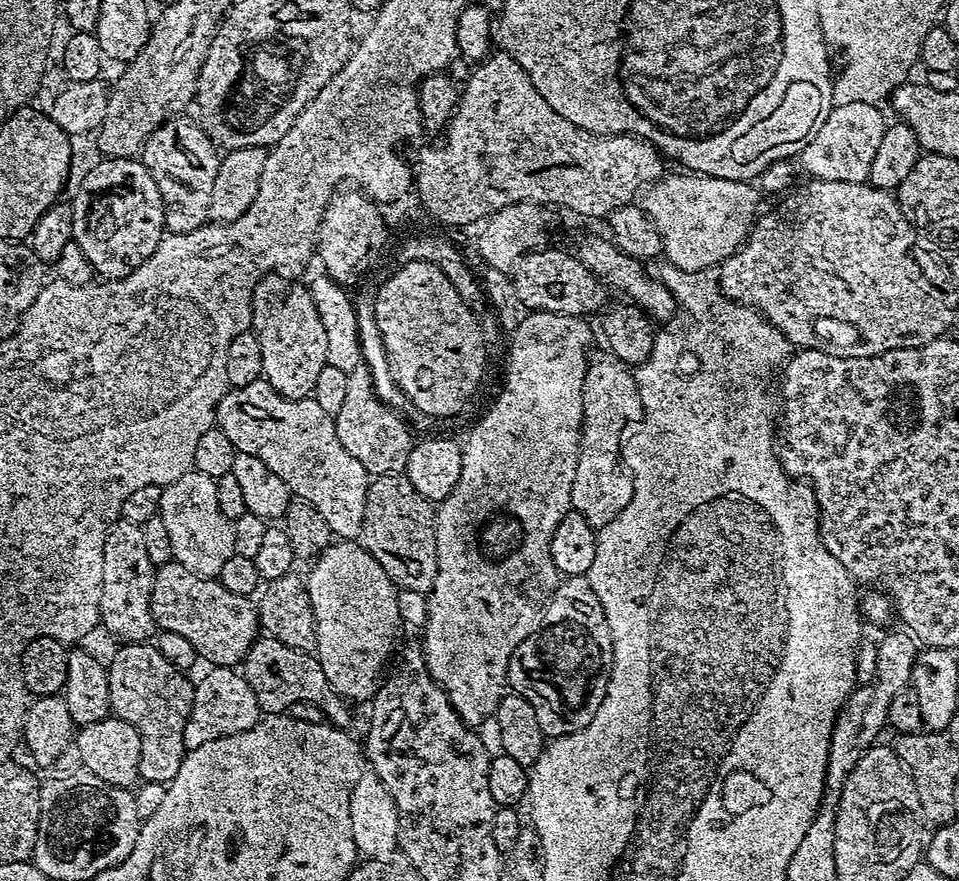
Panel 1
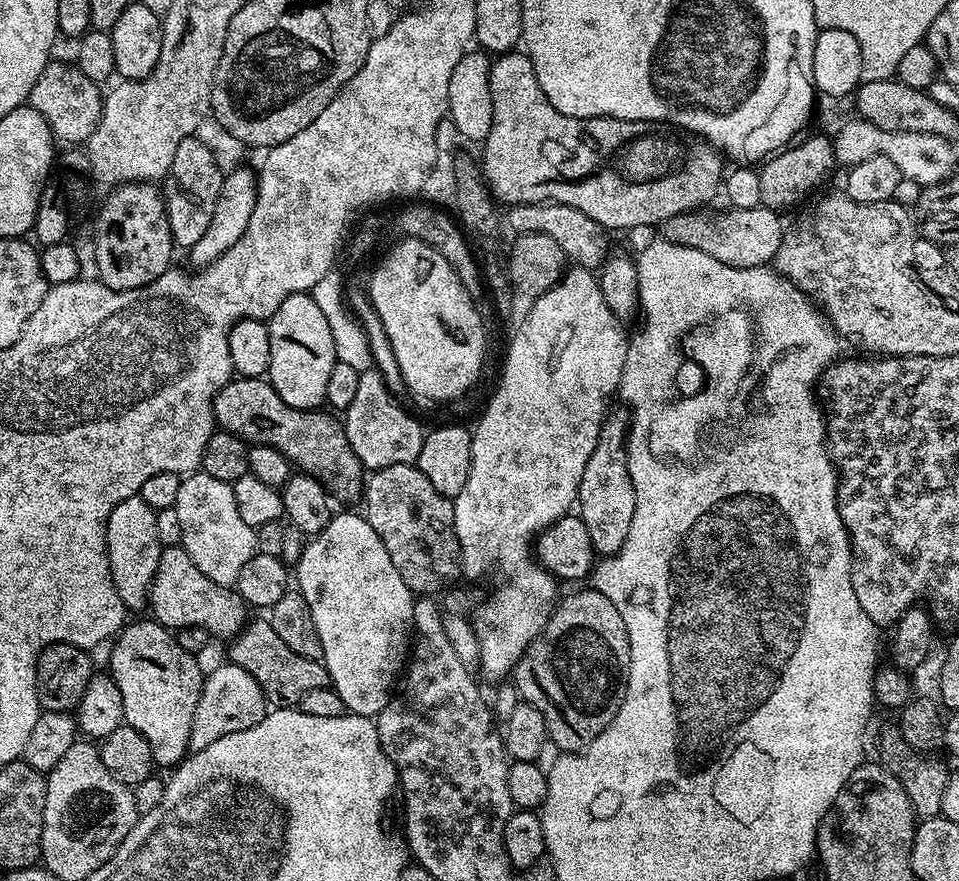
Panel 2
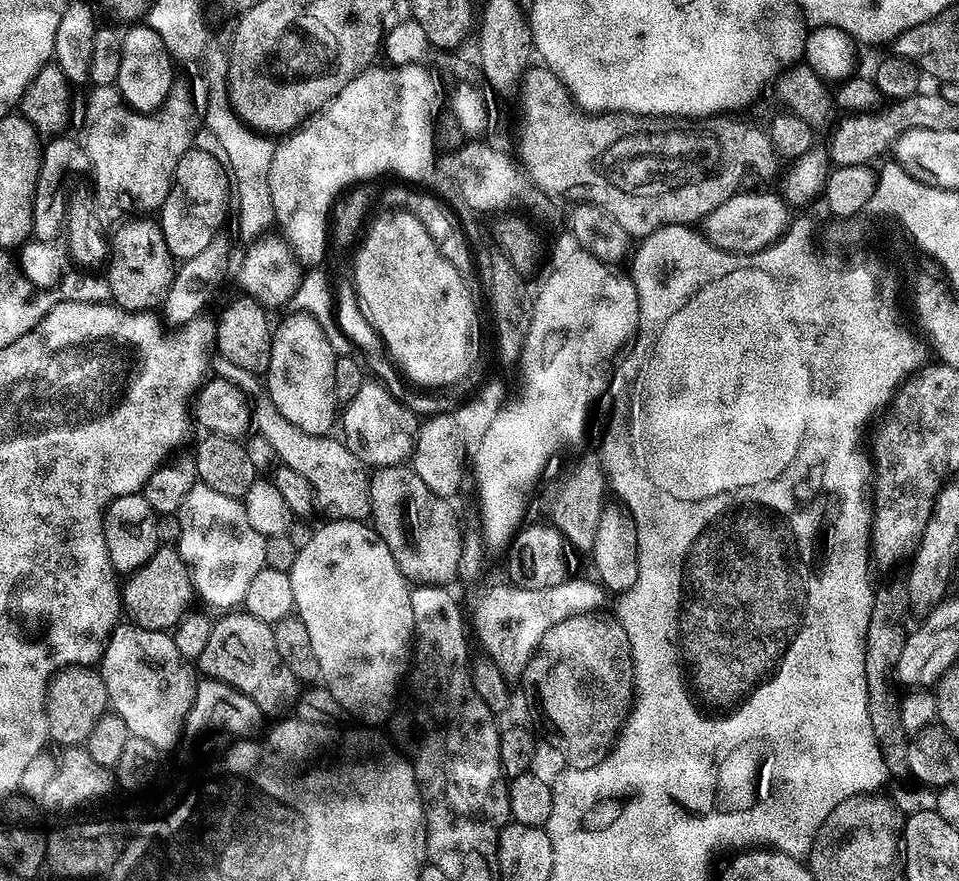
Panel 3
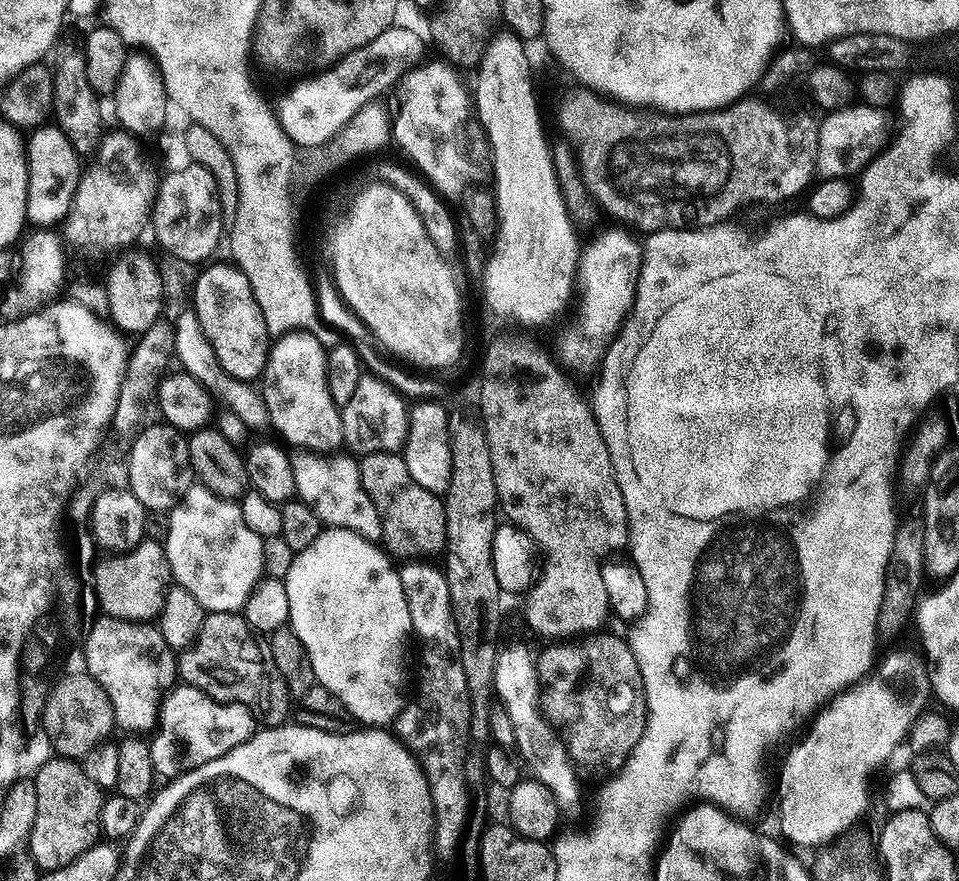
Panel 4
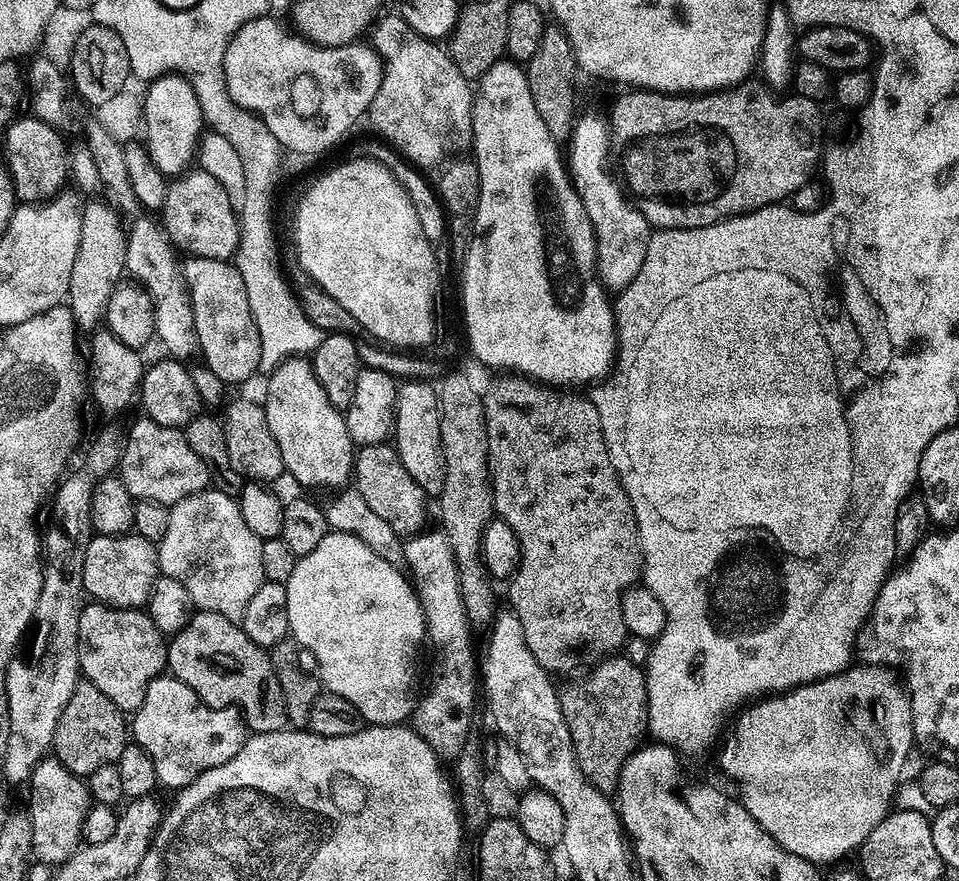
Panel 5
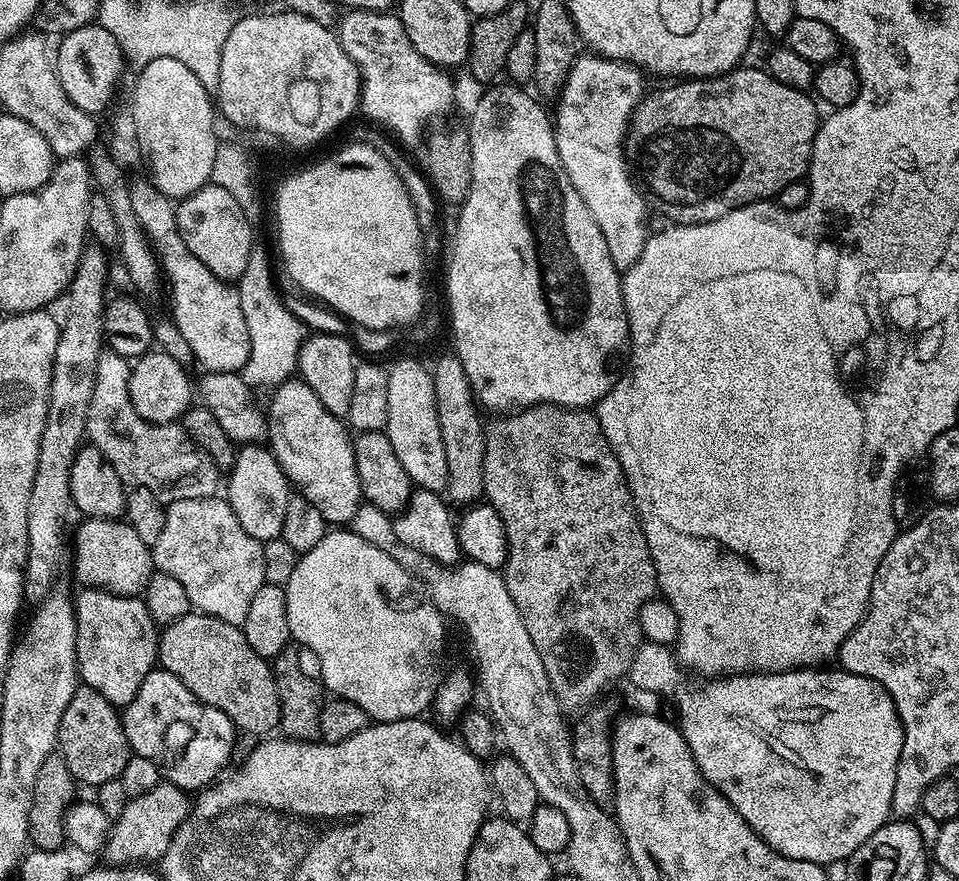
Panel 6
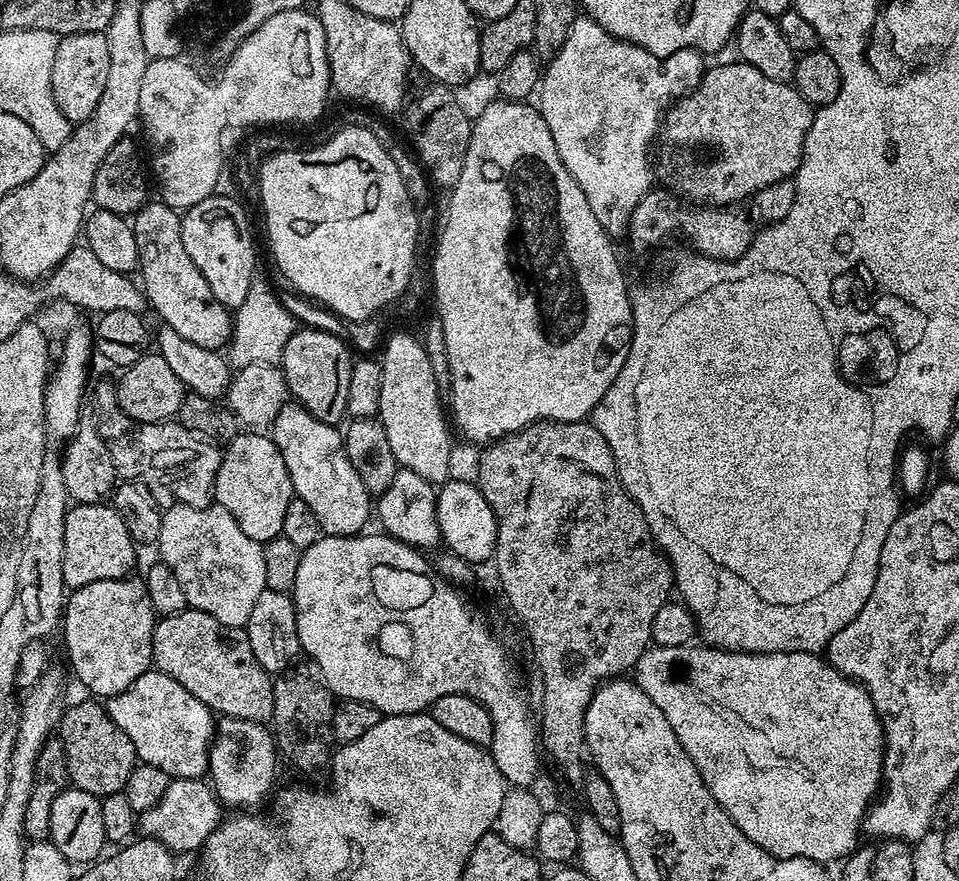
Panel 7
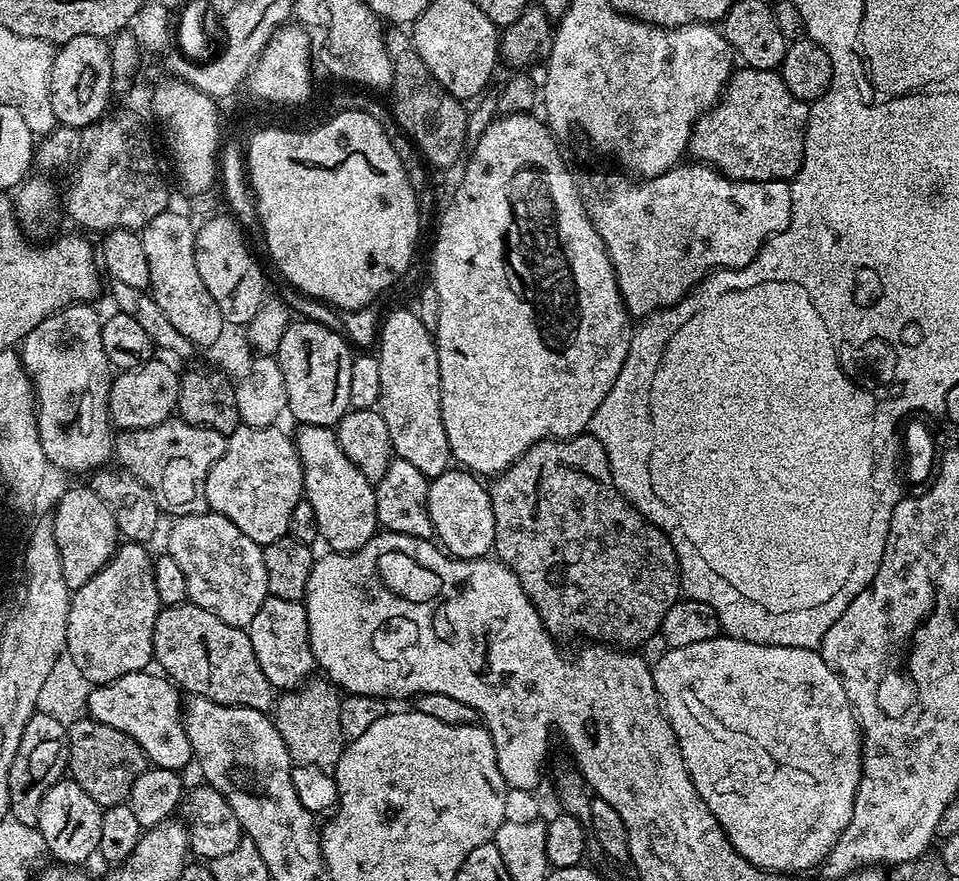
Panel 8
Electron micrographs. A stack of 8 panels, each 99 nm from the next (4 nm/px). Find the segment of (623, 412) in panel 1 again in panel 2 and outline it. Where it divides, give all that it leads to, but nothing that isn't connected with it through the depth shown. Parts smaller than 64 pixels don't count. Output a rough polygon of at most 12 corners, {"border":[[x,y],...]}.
{"border":[[609,415],[576,492],[600,554],[619,552],[634,516],[622,451],[627,419]]}

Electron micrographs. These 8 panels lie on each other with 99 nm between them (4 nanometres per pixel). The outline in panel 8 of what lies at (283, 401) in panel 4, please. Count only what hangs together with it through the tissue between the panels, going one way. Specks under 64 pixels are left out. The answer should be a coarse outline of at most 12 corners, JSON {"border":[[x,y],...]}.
{"border":[[300,424],[303,499],[319,539],[356,552],[378,532],[375,487],[332,428]]}

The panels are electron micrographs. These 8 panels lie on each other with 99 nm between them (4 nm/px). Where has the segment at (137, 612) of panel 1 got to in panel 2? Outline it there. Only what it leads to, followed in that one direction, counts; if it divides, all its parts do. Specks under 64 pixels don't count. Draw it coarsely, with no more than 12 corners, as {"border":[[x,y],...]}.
{"border":[[139,494],[114,506],[104,546],[125,609],[144,608],[162,545]]}

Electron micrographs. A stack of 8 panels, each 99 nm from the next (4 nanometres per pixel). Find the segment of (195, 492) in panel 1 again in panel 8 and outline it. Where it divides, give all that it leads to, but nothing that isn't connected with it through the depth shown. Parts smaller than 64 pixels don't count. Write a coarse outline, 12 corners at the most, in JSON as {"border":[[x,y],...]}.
{"border":[[222,514],[179,517],[167,555],[188,600],[247,629],[263,547]]}

